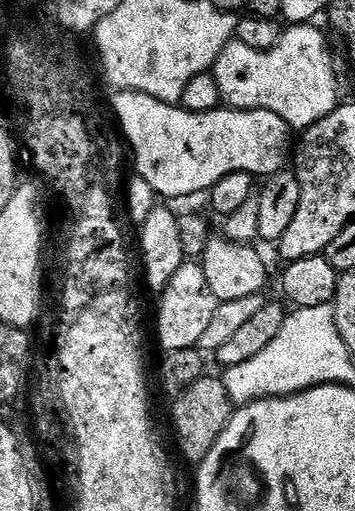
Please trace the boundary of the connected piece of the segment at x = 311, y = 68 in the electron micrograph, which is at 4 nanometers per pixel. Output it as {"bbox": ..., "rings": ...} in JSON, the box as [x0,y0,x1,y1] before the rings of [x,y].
{"bbox":[211,23,339,132],"rings":[[[311,23],[289,25],[272,49],[252,49],[230,41],[217,56],[211,74],[221,101],[236,110],[264,110],[282,117],[289,129],[303,132],[339,105],[338,82],[325,36]]]}

